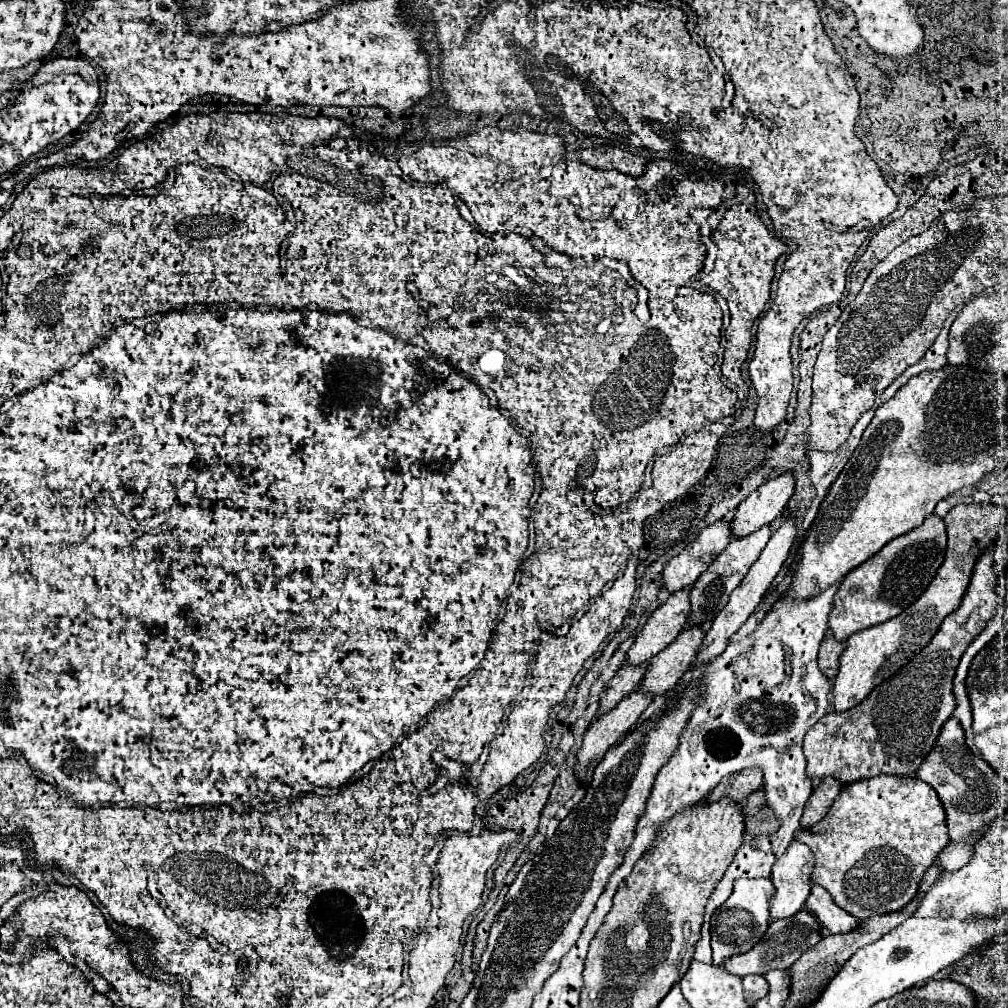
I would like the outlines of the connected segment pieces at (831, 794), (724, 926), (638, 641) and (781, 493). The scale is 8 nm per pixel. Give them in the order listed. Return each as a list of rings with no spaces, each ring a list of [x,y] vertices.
[[[825,778],[825,782],[821,782],[815,790],[813,790],[813,794],[811,794],[811,798],[807,800],[807,804],[805,804],[805,810],[803,810],[803,816],[801,816],[801,826],[803,828],[809,828],[809,826],[813,826],[815,822],[819,822],[827,812],[829,812],[829,808],[831,808],[831,804],[833,804],[833,800],[835,800],[835,796],[839,794],[839,790],[841,790],[841,782],[837,780],[837,778]]]
[[[739,878],[735,880],[733,894],[717,908],[711,916],[711,948],[713,964],[721,962],[733,954],[751,950],[755,942],[761,940],[769,926],[769,894],[773,894],[773,884],[769,878]]]
[[[679,590],[649,616],[643,630],[635,636],[635,642],[627,650],[625,664],[641,666],[649,662],[687,626],[685,618],[689,618],[689,590]]]
[[[783,474],[775,480],[761,484],[737,506],[735,516],[729,522],[729,532],[735,538],[745,538],[753,534],[761,526],[775,520],[785,510],[785,504],[791,496],[793,496],[791,474]]]

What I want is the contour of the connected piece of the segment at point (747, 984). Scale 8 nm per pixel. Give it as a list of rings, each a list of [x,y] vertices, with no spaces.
[[[745,976],[743,978],[743,988],[745,988],[745,1000],[749,1004],[755,1004],[769,992],[769,984],[765,982],[763,976]]]

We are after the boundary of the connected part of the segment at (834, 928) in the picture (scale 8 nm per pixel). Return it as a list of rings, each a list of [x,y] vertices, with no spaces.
[[[811,884],[811,894],[805,900],[805,908],[817,918],[821,928],[831,934],[839,934],[841,930],[853,930],[853,926],[857,926],[857,918],[839,908],[827,894],[827,890],[819,884]]]

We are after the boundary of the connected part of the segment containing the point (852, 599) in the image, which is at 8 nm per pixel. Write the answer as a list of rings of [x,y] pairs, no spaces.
[[[929,514],[917,530],[911,530],[905,534],[905,538],[897,538],[897,542],[889,542],[881,554],[875,554],[869,558],[869,562],[853,568],[839,584],[835,608],[829,616],[829,628],[833,630],[833,636],[839,642],[845,642],[851,634],[891,620],[911,606],[925,592],[943,564],[945,546],[945,522],[937,514]]]

